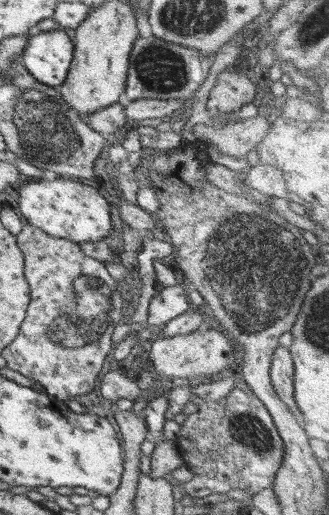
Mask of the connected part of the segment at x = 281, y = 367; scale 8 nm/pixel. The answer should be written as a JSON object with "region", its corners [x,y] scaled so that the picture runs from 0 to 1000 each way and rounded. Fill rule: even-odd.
{"region":[[[845,672],[830,682],[815,724],[839,771],[909,817],[915,802],[891,773],[891,709],[875,676]]]}

